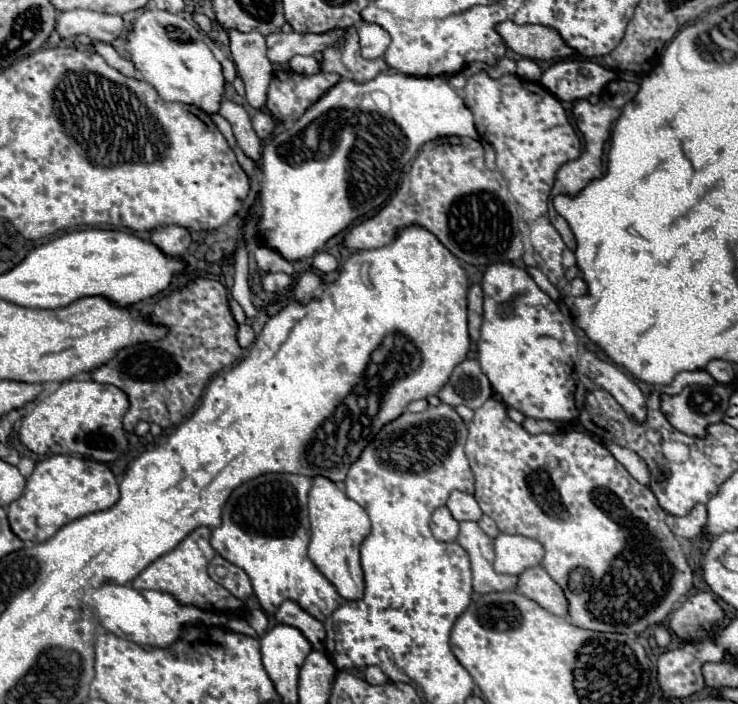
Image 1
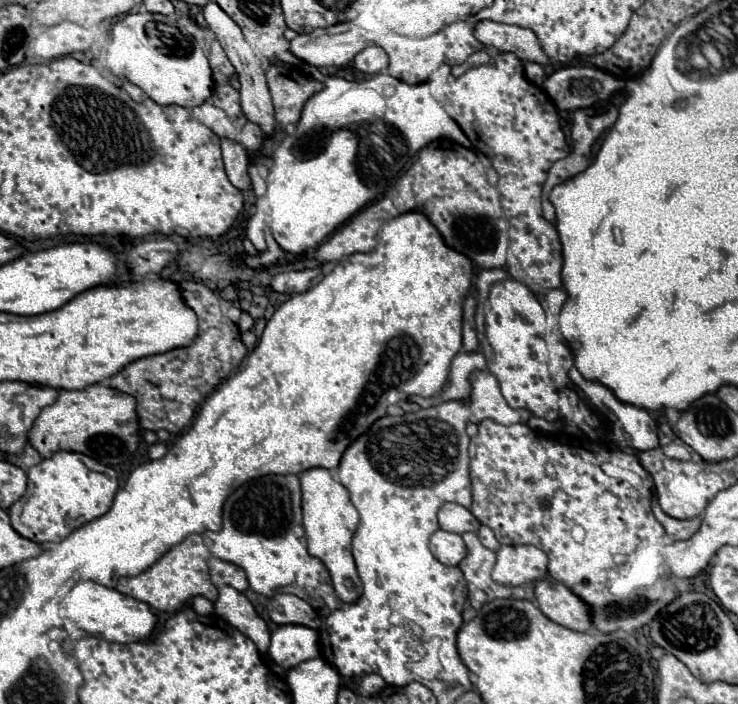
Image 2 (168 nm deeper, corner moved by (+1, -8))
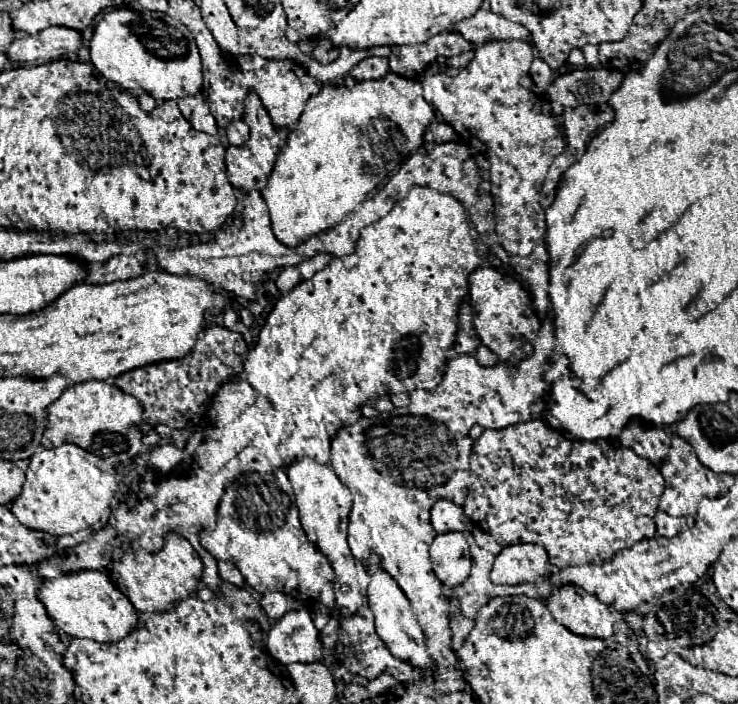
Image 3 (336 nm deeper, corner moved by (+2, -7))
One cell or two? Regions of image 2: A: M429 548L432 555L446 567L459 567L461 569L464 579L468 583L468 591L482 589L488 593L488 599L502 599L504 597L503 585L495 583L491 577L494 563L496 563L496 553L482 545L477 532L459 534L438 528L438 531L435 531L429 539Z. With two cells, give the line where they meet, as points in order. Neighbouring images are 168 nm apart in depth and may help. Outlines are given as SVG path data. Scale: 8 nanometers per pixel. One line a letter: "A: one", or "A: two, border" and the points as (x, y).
A: two, border (461, 534), (461, 539), (466, 547), (466, 554), (458, 564), (459, 566)

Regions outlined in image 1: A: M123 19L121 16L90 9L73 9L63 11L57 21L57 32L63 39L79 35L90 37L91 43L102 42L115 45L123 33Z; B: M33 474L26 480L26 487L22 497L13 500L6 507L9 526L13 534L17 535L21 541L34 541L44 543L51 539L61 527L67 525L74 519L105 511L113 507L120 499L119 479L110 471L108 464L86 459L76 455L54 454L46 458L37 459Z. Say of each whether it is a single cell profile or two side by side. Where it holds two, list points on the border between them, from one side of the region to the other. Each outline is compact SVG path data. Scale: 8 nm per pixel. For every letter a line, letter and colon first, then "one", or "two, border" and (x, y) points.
A: one
B: one

